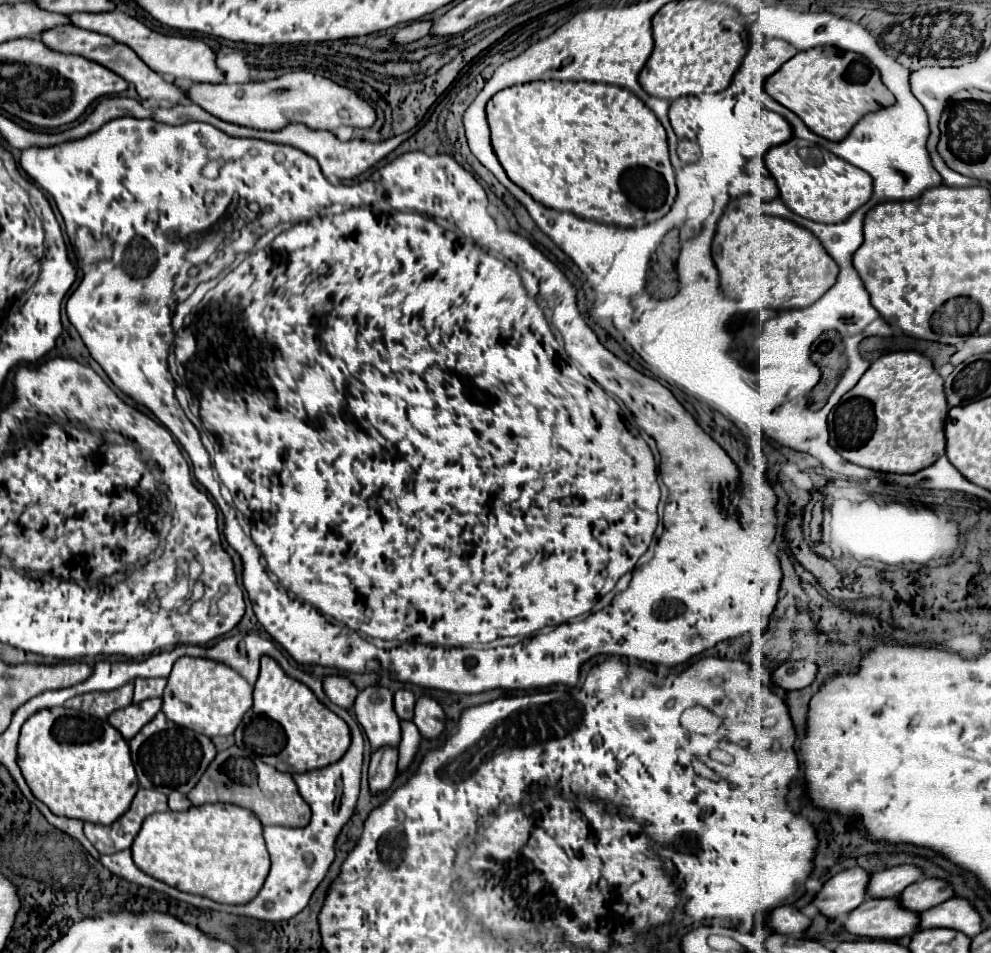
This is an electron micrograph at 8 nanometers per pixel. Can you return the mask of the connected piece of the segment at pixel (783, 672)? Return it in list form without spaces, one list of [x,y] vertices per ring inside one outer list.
[[[808,660],[798,662],[784,662],[780,668],[776,668],[770,676],[772,684],[784,688],[784,690],[800,690],[812,684],[816,676],[816,664]]]

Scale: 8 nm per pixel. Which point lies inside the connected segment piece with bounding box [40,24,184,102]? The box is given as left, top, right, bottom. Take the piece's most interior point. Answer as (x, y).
(68, 39)

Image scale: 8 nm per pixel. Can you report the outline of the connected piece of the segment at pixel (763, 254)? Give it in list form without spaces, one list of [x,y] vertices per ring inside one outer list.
[[[766,202],[756,204],[756,206],[747,207],[747,212],[742,214],[740,208],[726,208],[726,212],[722,214],[722,218],[718,220],[718,230],[716,230],[716,236],[714,236],[714,242],[712,242],[712,258],[714,258],[714,264],[720,272],[720,284],[722,284],[722,292],[732,298],[732,300],[738,300],[738,298],[758,298],[762,304],[768,304],[768,308],[774,308],[774,310],[788,310],[788,308],[806,308],[810,304],[814,304],[834,282],[836,282],[836,276],[838,276],[838,264],[828,256],[828,252],[824,250],[824,246],[820,244],[820,240],[806,228],[790,222],[790,220],[784,220],[784,218],[776,218],[776,216],[768,216],[766,214]]]

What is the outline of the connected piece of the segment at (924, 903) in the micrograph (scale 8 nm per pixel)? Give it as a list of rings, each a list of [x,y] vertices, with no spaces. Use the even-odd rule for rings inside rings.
[[[928,878],[928,880],[918,880],[912,886],[904,888],[902,894],[898,896],[900,898],[898,904],[910,912],[920,914],[932,906],[938,906],[940,902],[946,902],[952,896],[954,896],[954,892],[946,882]]]

